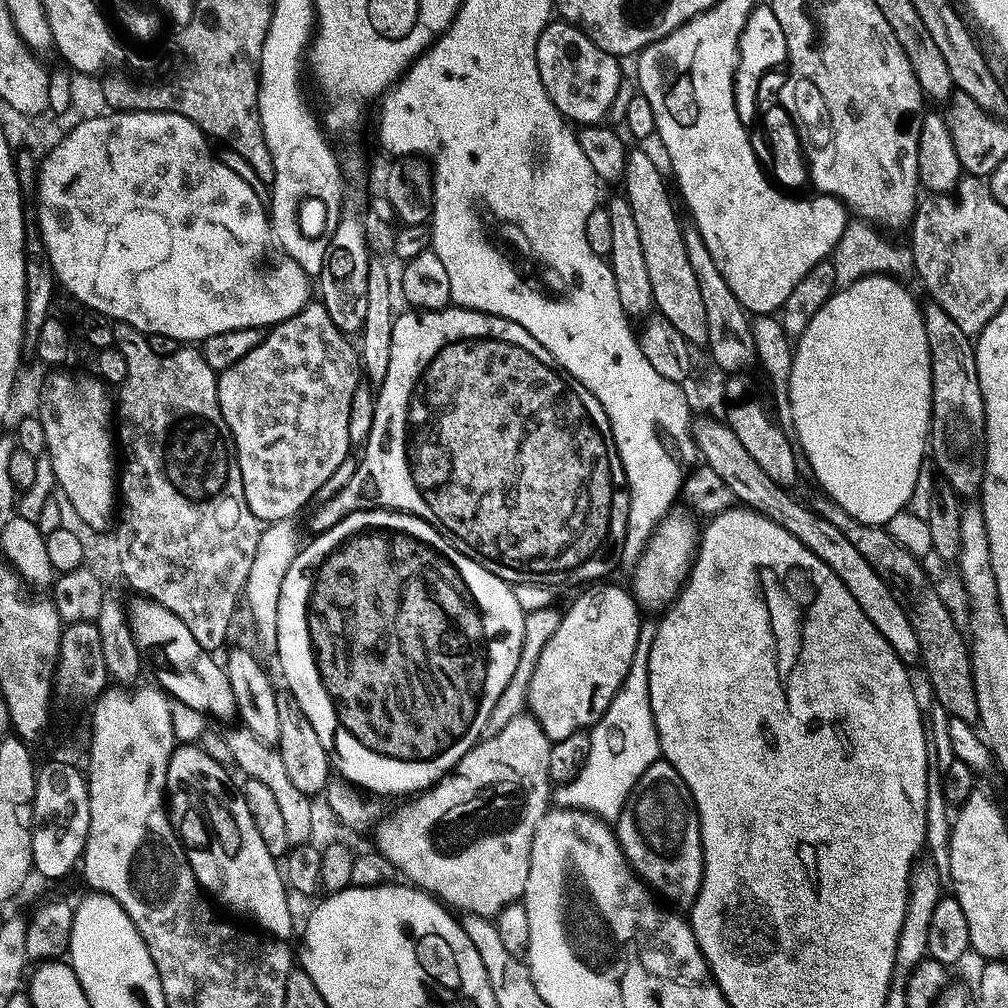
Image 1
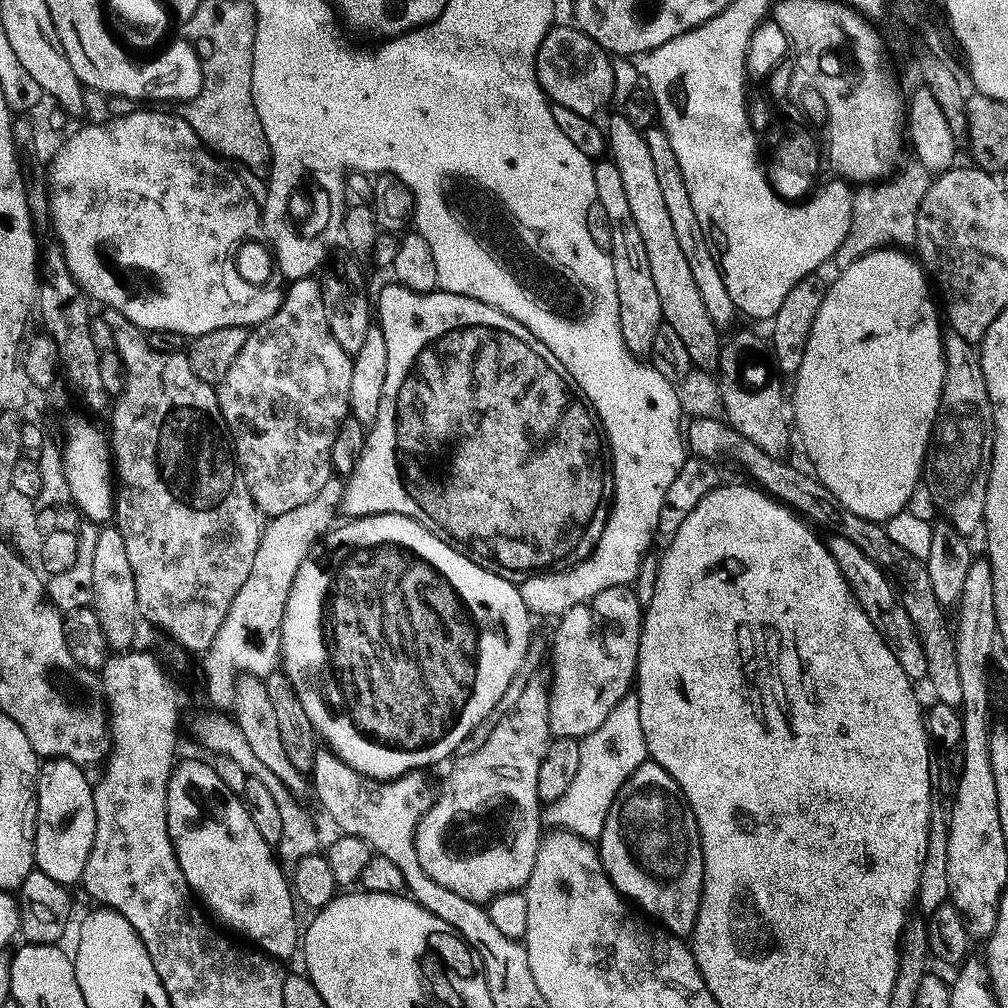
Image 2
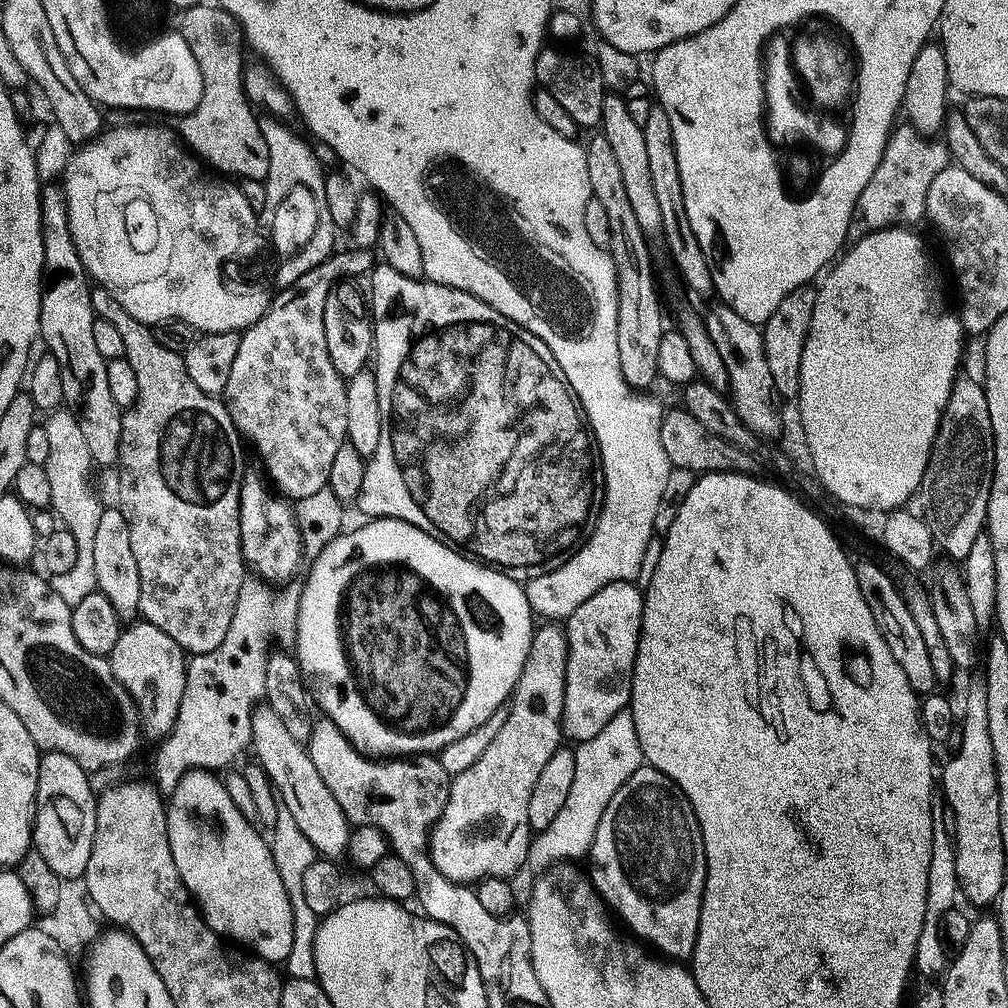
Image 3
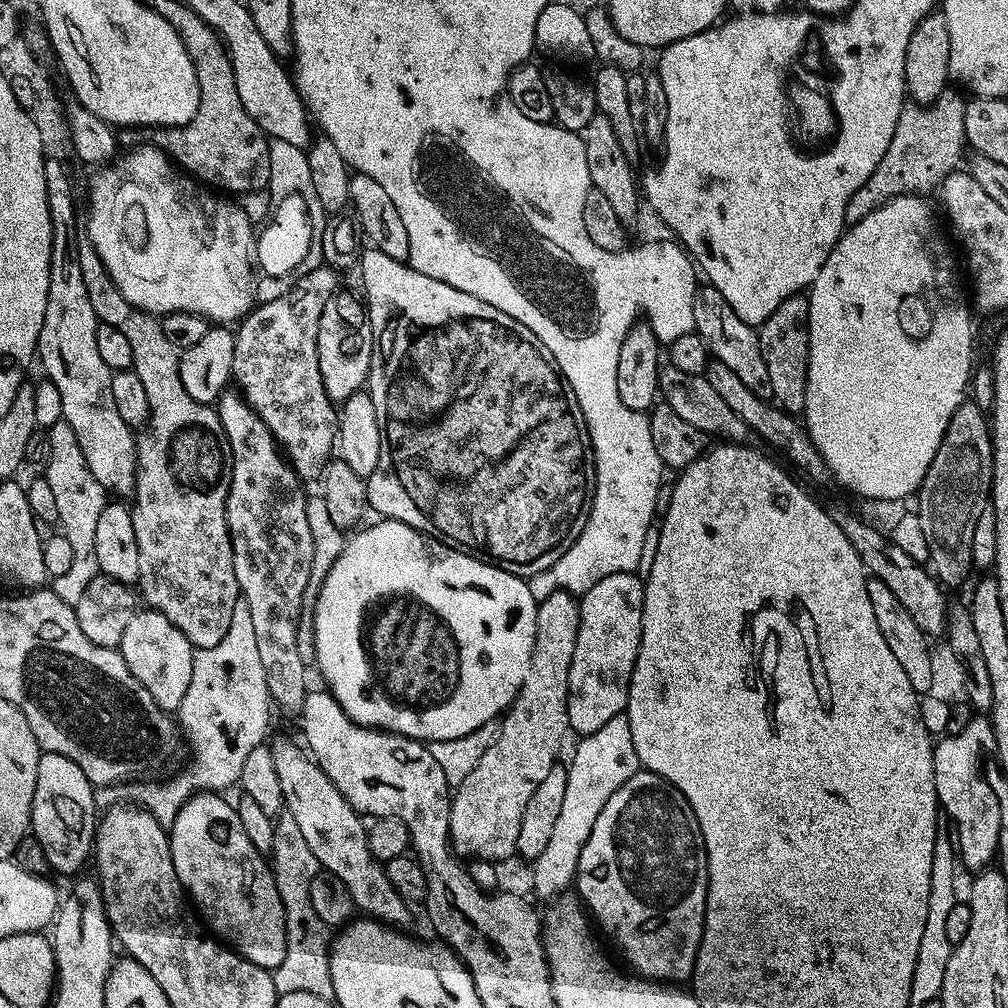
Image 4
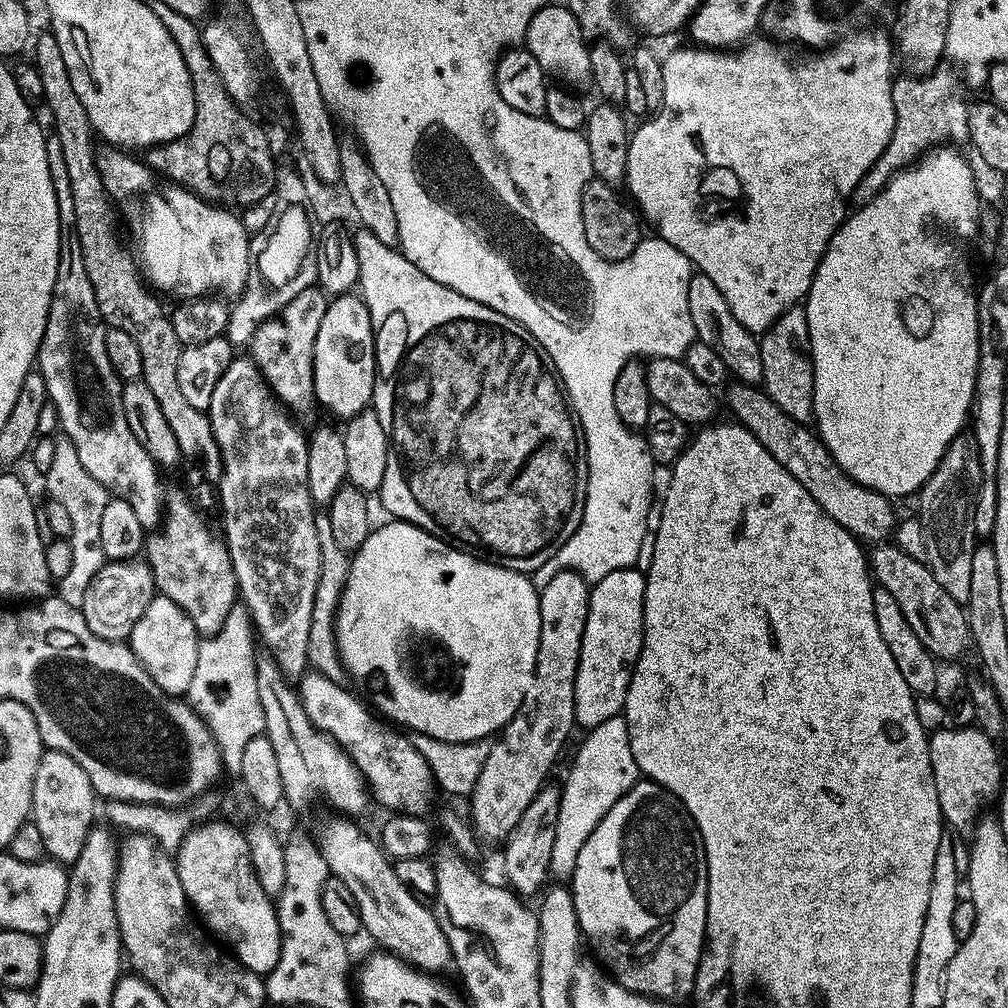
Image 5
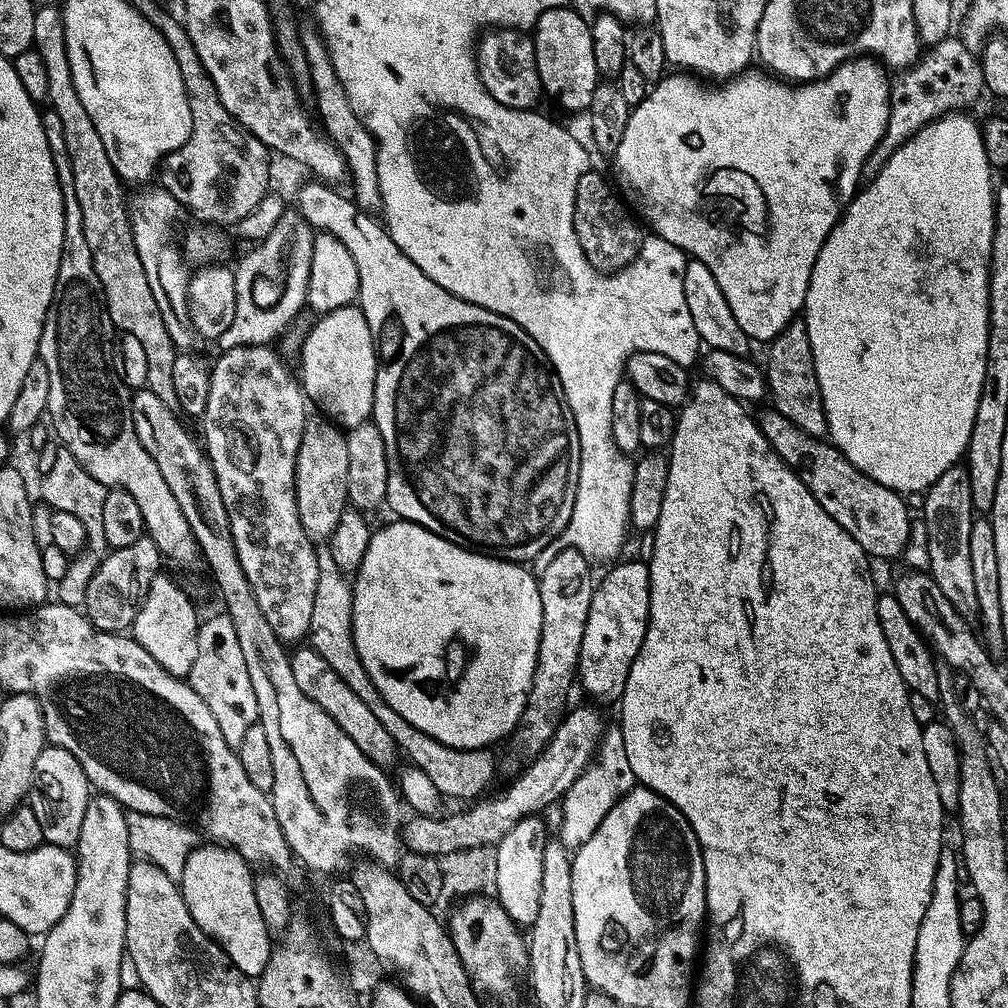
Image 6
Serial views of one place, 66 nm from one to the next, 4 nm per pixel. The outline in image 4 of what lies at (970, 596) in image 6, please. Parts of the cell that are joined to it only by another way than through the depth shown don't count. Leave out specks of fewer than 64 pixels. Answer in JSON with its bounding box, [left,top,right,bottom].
[918,402,996,589]

